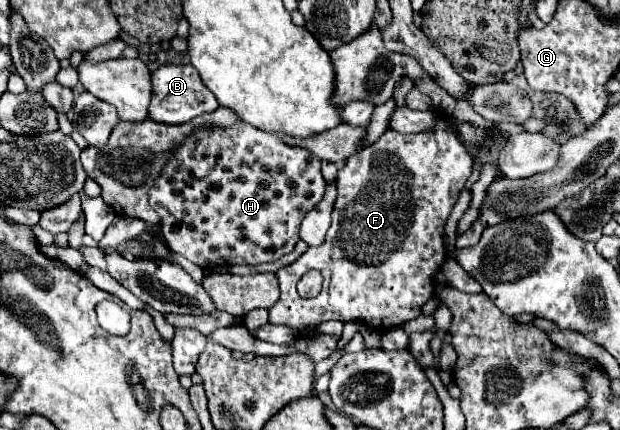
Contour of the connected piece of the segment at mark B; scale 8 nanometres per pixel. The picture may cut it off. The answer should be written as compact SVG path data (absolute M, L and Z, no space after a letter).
M191 63L165 64L151 73L151 83L153 83L153 99L149 113L153 121L181 125L199 115L213 113L219 107L213 93L201 83L199 73Z

